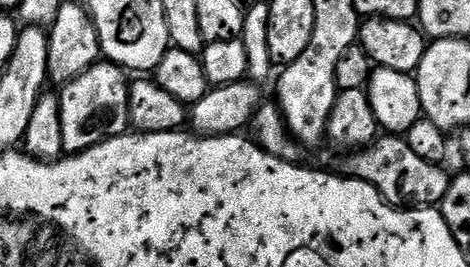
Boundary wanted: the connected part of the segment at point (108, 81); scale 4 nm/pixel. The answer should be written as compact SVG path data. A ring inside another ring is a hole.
M99 60L88 72L76 76L61 87L60 128L64 128L64 151L78 154L103 142L105 138L118 138L131 129L130 82L127 71L109 60Z

